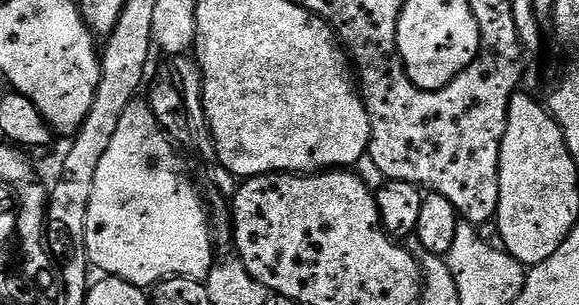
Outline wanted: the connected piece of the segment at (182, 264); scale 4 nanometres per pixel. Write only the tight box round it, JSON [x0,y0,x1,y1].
[85,98,215,288]

